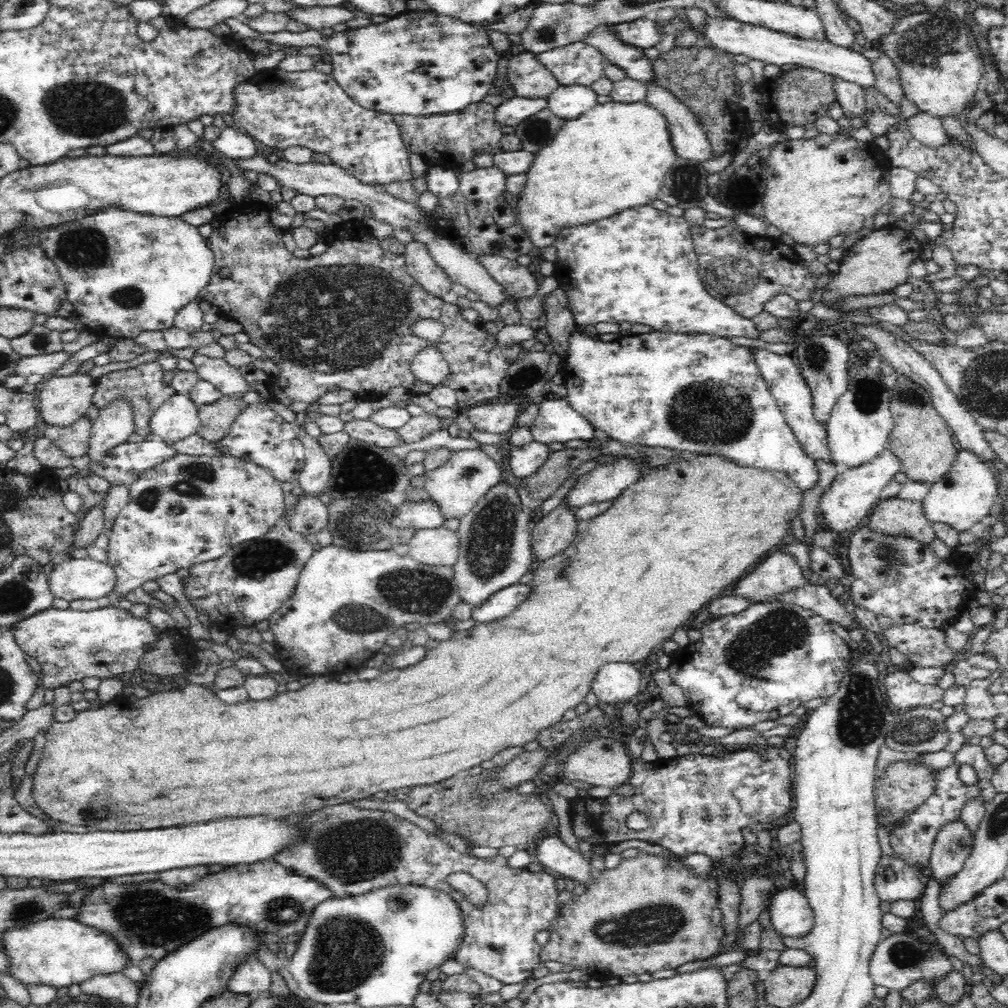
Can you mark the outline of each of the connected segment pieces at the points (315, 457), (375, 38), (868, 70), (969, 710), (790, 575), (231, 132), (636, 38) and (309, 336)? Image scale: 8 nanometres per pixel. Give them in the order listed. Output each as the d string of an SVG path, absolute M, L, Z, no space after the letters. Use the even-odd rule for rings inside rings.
M296 423L293 424L296 430L296 437L305 446L305 463L303 471L295 484L300 486L302 492L318 495L319 501L330 504L335 498L332 495L324 494L331 476L331 460L324 452L319 439L314 439L305 432L304 426L299 429Z
M406 10L404 13L390 17L385 23L382 24L370 24L356 29L346 29L343 32L335 32L329 37L326 37L320 33L319 30L307 28L302 32L276 32L266 33L258 32L254 28L251 28L248 23L244 22L242 18L226 18L226 24L230 26L232 34L237 39L252 38L266 40L271 43L284 45L285 47L300 48L301 46L318 46L318 48L324 48L331 56L332 74L336 83L340 84L340 87L348 94L348 97L352 101L356 102L359 106L366 108L367 110L382 112L385 114L396 115L412 115L412 116L429 116L436 115L437 113L454 113L461 112L462 109L466 109L470 104L481 102L486 96L489 95L489 90L495 88L497 85L497 66L500 56L498 51L490 44L488 39L488 30L476 28L472 23L462 21L462 19L454 18L453 16L441 15L440 13L433 11L410 11Z
M709 17L705 24L705 36L711 41L718 51L727 52L730 55L746 54L753 60L765 62L766 65L800 65L813 71L838 77L844 81L855 83L865 88L874 87L876 74L872 71L872 64L852 48L844 48L832 41L826 40L802 40L796 36L790 36L784 32L774 32L762 26L746 24L736 19L724 20L720 17Z
M990 677L975 679L966 691L962 709L970 719L991 720L998 715L997 708L992 701L992 694L988 691L995 679Z
M777 548L736 584L732 595L750 601L766 602L783 593L802 589L808 582L796 558Z
M227 127L222 130L216 140L210 142L210 145L228 158L248 160L258 152L255 143L249 135Z
M654 16L616 24L616 39L640 49L652 48L660 40L660 27Z
M241 204L239 210L240 214L232 214L230 220L220 221L219 227L205 238L214 253L215 266L210 282L200 291L200 296L208 304L219 308L220 318L242 324L250 342L277 364L280 374L270 377L269 382L271 400L297 413L304 412L326 392L338 389L352 390L359 400L381 398L394 386L406 388L410 395L428 395L435 386L422 382L410 371L414 356L429 346L428 340L411 333L410 326L420 319L434 319L444 324L436 349L449 364L449 373L441 385L457 392L459 409L465 411L496 400L500 394L500 381L506 376L508 367L517 361L521 346L498 346L492 334L486 334L474 323L466 322L462 308L426 292L408 274L405 256L386 251L364 222L342 222L337 229L338 237L328 245L327 251L301 259L288 251L284 242L280 242L285 230L272 226L267 206ZM224 266L230 268L231 274L222 278L218 272Z

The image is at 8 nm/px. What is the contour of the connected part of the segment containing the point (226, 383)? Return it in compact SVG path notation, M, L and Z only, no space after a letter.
M195 354L191 361L195 364L199 380L207 380L224 396L244 396L252 390L251 386L242 377L238 368L232 366L223 358L211 358Z

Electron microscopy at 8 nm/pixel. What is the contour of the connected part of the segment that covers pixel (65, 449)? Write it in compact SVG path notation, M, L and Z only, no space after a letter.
M82 416L70 426L48 425L43 437L51 440L66 456L76 458L88 452L91 426L92 421Z

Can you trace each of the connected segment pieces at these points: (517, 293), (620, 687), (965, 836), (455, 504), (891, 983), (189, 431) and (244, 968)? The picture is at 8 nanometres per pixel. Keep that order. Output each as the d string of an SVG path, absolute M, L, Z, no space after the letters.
M476 253L474 258L480 266L488 271L488 275L504 287L504 302L498 306L499 318L504 324L521 324L524 320L519 317L515 303L526 299L538 290L538 276L532 274L527 267L516 260L504 258L496 254Z
M612 661L604 664L592 682L591 691L600 702L616 704L617 702L637 701L640 695L642 676L634 663Z
M961 820L942 824L933 843L927 876L934 878L944 888L952 874L964 868L964 863L973 847L972 833Z
M466 449L452 452L442 465L425 473L425 489L432 502L438 505L444 520L466 516L480 497L483 497L492 486L500 482L501 465L486 455L481 449Z
M892 933L887 938L882 938L873 952L869 962L870 976L876 986L884 986L890 991L897 990L902 992L916 982L916 980L925 980L928 982L938 982L948 976L952 970L952 961L946 955L938 952L932 952L934 944L924 942L924 939L918 939L916 935L906 933Z
M175 393L154 411L149 425L155 439L168 444L180 442L198 432L199 409L189 395Z
M250 956L236 968L234 976L228 980L227 990L256 999L260 995L268 994L271 984L271 970L256 956Z

